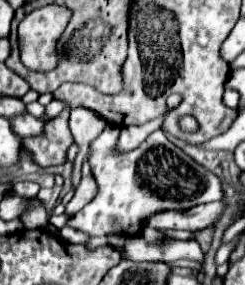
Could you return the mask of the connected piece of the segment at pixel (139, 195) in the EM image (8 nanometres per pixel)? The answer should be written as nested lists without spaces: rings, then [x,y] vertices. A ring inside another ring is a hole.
[[[106,123],[103,132],[91,142],[89,166],[97,182],[97,196],[71,216],[67,226],[81,230],[87,236],[107,236],[113,232],[135,236],[141,232],[145,220],[155,212],[187,210],[189,206],[223,200],[219,178],[213,172],[203,170],[203,166],[187,154],[181,154],[181,150],[165,138],[163,130],[149,134],[139,148],[127,154],[115,152],[119,130],[121,127]]]

